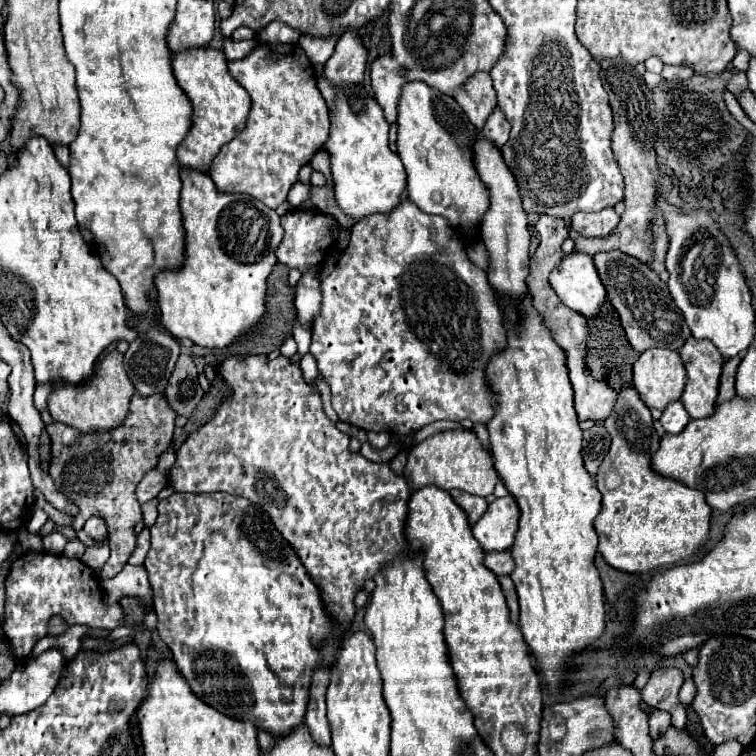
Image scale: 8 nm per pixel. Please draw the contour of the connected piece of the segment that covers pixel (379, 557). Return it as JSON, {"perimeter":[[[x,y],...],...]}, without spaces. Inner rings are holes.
{"perimeter":[[[231,356],[221,364],[221,374],[231,388],[231,398],[225,400],[213,420],[189,434],[183,446],[177,450],[177,460],[171,468],[171,486],[177,492],[227,492],[245,496],[271,516],[275,528],[283,538],[293,544],[313,582],[319,586],[325,600],[325,608],[337,618],[337,634],[331,634],[319,650],[323,664],[311,682],[311,700],[307,706],[305,726],[313,740],[329,748],[331,730],[325,714],[325,690],[330,681],[330,668],[336,660],[337,651],[345,629],[355,616],[355,592],[363,586],[365,578],[373,578],[387,560],[397,556],[405,546],[405,522],[409,514],[411,490],[403,476],[397,476],[389,464],[377,464],[361,454],[349,452],[349,436],[337,430],[321,408],[321,396],[315,386],[303,380],[299,364],[279,356],[267,362],[265,356]],[[257,482],[275,482],[275,490],[257,490]]]}

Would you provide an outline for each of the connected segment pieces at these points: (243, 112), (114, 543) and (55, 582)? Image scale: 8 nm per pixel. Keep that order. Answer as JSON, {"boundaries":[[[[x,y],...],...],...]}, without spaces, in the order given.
{"boundaries":[[[[191,48],[187,52],[181,52],[181,56],[173,56],[173,74],[177,78],[177,84],[193,102],[193,126],[189,130],[189,136],[185,136],[177,148],[177,160],[183,168],[209,172],[211,162],[223,144],[233,140],[237,132],[245,128],[251,106],[249,94],[229,74],[223,50]]],[[[135,394],[127,418],[129,420],[125,420],[121,428],[111,430],[109,436],[79,434],[75,428],[59,422],[47,426],[47,432],[51,436],[49,476],[53,478],[55,488],[63,492],[67,500],[79,508],[79,512],[73,516],[73,530],[79,532],[85,520],[91,516],[103,518],[109,528],[107,542],[113,550],[113,556],[101,569],[102,579],[115,577],[127,564],[129,556],[137,546],[135,524],[143,516],[141,506],[135,498],[135,488],[141,482],[141,478],[157,464],[159,454],[167,450],[167,446],[171,444],[177,416],[169,408],[163,394]]],[[[27,552],[17,558],[5,578],[5,620],[3,634],[11,642],[19,660],[27,658],[37,640],[47,634],[51,616],[63,616],[69,624],[87,624],[91,628],[113,630],[121,626],[123,608],[119,604],[107,606],[101,602],[101,588],[93,570],[81,560],[55,556],[47,552]]]]}

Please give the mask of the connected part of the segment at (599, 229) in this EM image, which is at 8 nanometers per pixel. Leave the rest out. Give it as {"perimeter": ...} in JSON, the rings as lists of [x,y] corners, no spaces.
{"perimeter":[[[605,208],[595,214],[575,214],[571,218],[571,228],[577,230],[583,236],[591,238],[605,238],[617,228],[619,224],[619,214],[613,208]]]}

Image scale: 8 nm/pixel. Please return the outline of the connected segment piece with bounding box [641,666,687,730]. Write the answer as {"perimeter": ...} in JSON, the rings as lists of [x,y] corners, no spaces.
{"perimeter":[[[655,668],[647,686],[641,690],[641,698],[645,704],[653,708],[667,710],[673,716],[673,726],[677,730],[685,728],[685,706],[679,702],[677,692],[683,684],[683,674],[679,668]]]}

